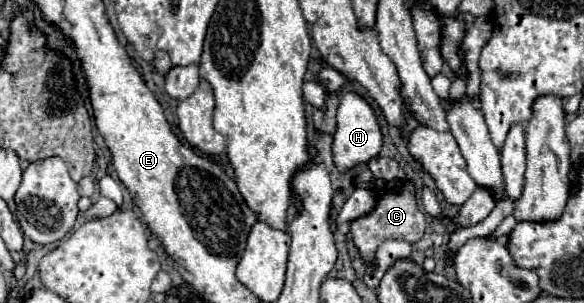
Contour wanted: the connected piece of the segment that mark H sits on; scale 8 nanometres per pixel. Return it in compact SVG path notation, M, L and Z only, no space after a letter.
M347 92L337 108L337 130L333 134L333 162L337 170L347 172L357 164L367 164L371 158L379 154L379 150L381 150L381 132L371 106L355 92Z

